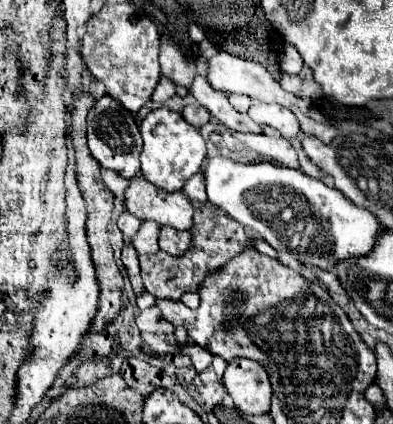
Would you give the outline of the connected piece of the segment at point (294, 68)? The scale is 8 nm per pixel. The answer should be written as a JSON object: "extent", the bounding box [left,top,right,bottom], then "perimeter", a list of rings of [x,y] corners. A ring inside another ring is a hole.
{"extent":[279,45,303,75],"perimeter":[[[285,45],[283,53],[279,55],[279,67],[287,75],[299,75],[299,71],[303,69],[303,59],[301,59],[299,51],[295,47]]]}

